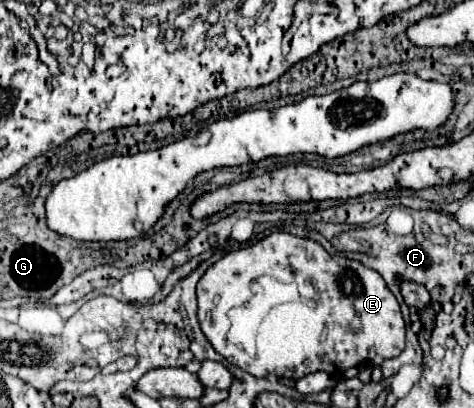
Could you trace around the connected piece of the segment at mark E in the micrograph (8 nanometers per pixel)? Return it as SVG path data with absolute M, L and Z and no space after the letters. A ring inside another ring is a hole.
M271 233L253 247L227 253L201 277L197 299L199 325L213 349L255 377L275 375L297 381L317 371L337 375L349 367L371 363L377 355L381 359L397 357L405 349L401 309L383 277L359 261L327 253L313 239L289 233Z

